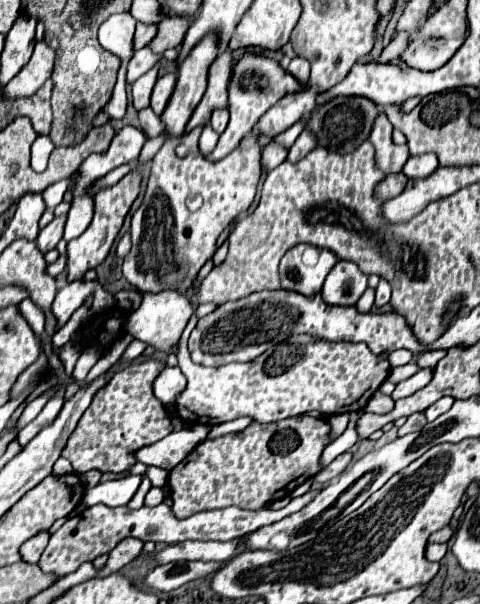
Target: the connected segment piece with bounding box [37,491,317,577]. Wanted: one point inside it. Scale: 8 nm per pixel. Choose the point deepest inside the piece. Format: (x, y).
(97, 530)

